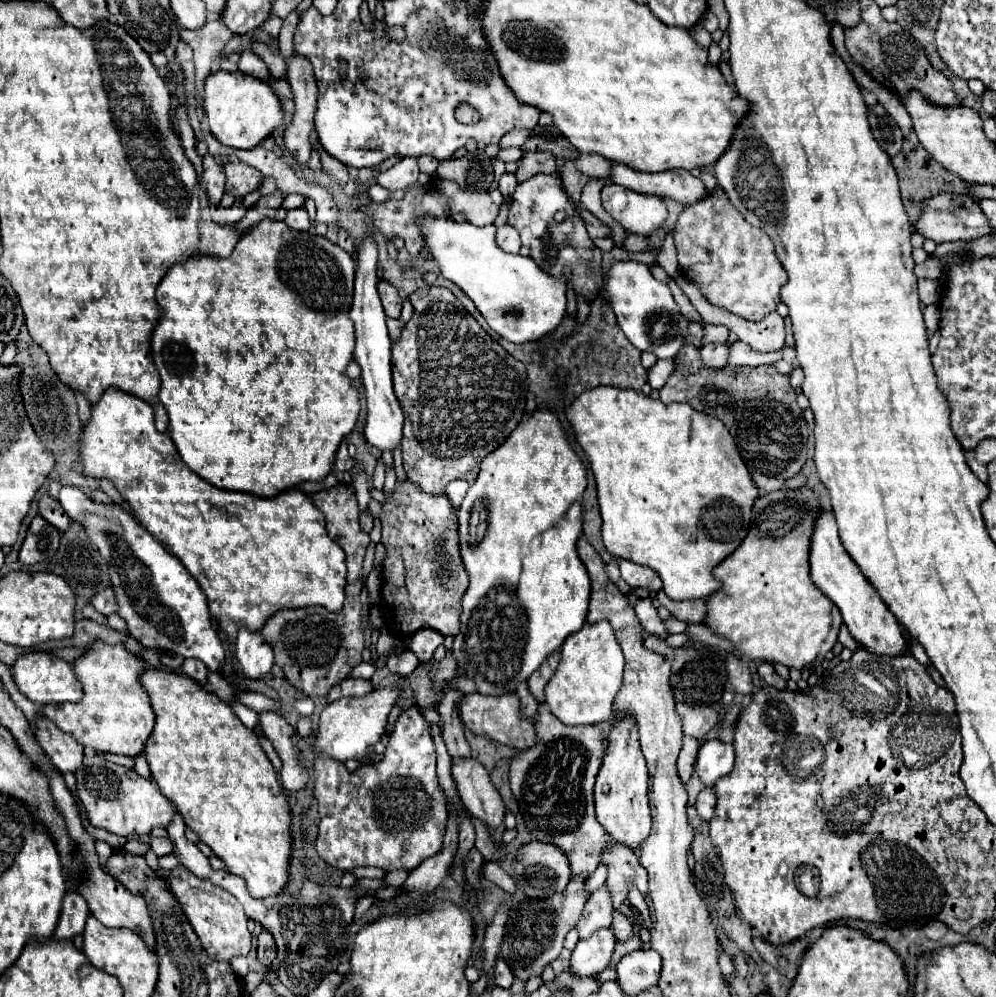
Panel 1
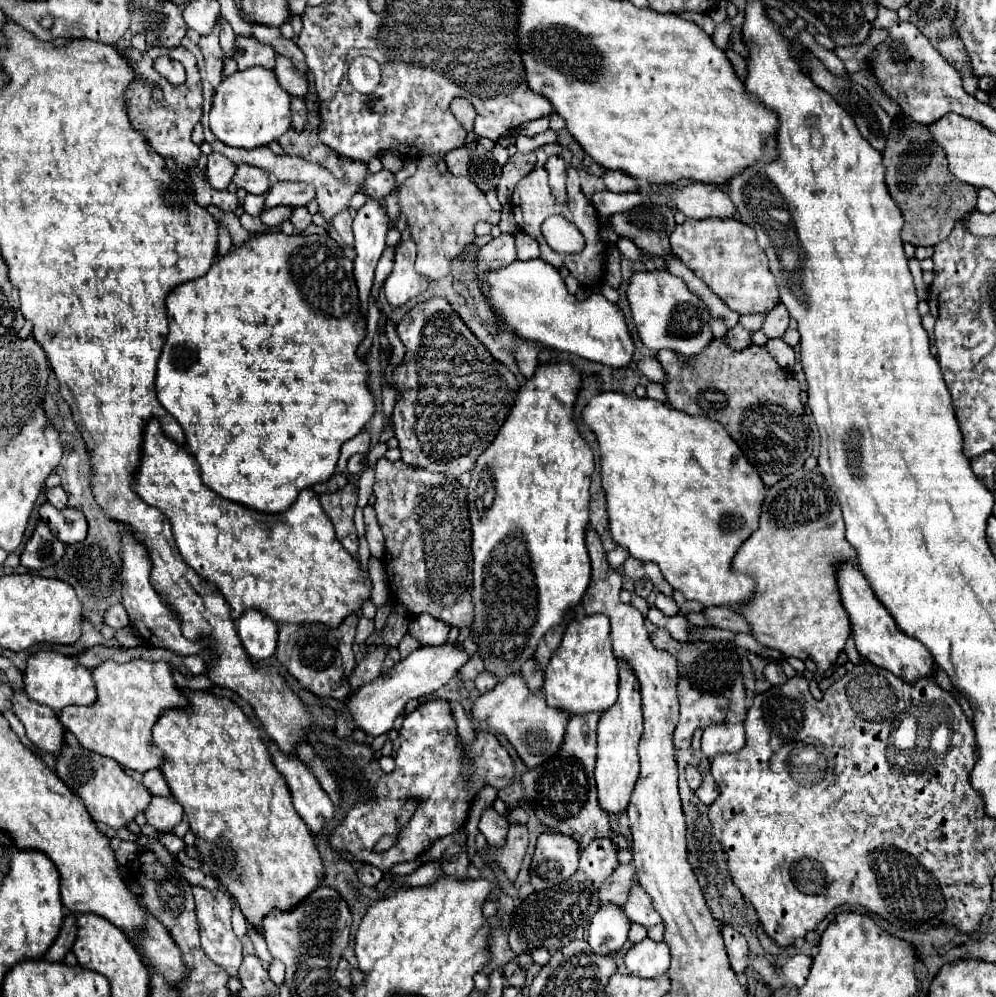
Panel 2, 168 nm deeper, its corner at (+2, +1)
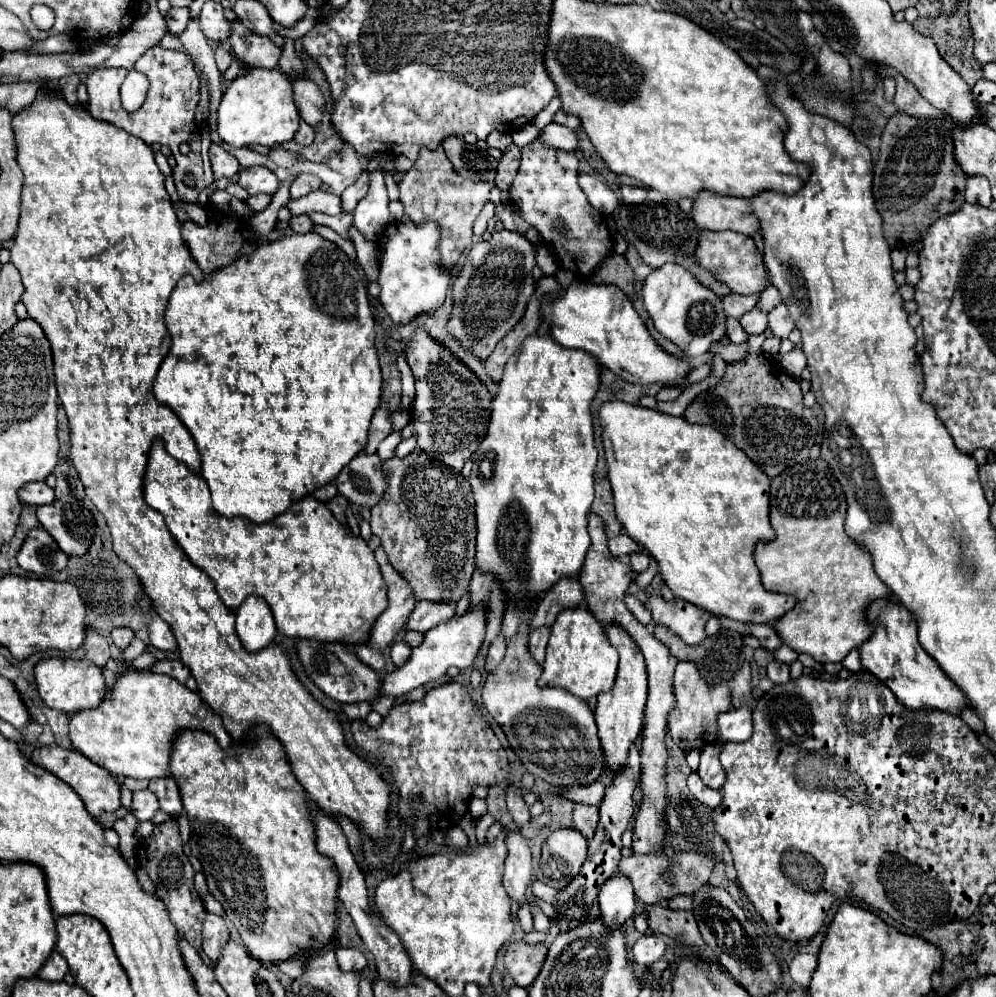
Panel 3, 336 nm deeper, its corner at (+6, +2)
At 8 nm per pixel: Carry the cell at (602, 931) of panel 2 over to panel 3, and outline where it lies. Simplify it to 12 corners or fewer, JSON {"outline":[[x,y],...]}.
{"outline":[[619,873],[599,891],[607,927],[623,925],[635,911],[635,891]]}

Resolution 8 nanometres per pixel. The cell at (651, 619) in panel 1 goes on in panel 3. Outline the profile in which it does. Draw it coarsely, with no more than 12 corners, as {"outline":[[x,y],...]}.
{"outline":[[649,595],[645,607],[687,645],[707,637],[707,611]]}

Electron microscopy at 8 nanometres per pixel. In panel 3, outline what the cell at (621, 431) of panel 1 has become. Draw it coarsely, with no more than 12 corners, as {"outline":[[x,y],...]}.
{"outline":[[603,403],[623,531],[675,597],[773,623],[771,479],[715,427]]}

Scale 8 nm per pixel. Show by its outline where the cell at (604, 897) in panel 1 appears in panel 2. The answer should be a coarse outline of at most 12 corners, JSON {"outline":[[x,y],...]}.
{"outline":[[619,866],[599,888],[599,902],[623,906],[635,868]]}

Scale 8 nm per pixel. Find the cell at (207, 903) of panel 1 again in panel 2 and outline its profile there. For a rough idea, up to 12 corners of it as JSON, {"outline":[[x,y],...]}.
{"outline":[[191,886],[201,948],[235,976],[243,962],[233,900]]}

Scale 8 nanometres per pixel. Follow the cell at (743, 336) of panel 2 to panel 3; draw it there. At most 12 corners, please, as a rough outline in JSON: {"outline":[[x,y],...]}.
{"outline":[[747,311],[739,321],[749,335],[765,333],[767,311]]}

